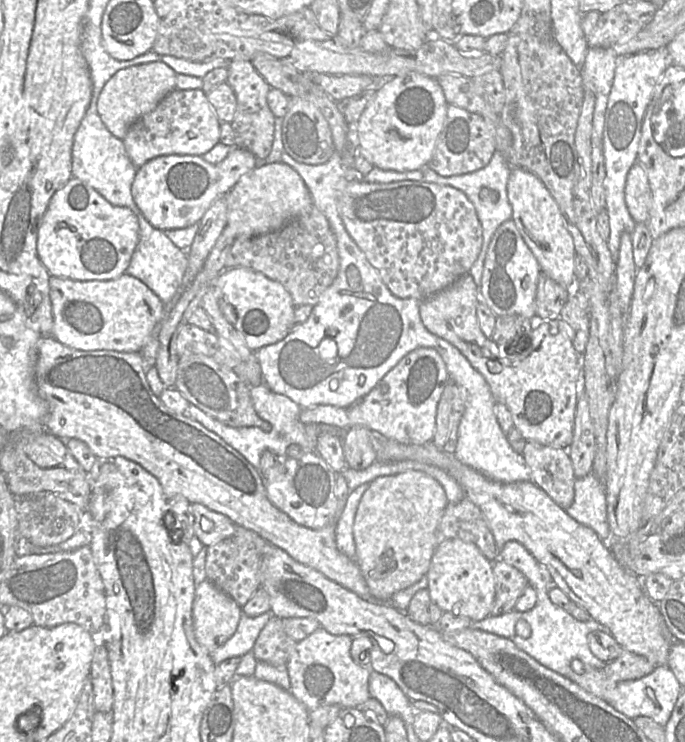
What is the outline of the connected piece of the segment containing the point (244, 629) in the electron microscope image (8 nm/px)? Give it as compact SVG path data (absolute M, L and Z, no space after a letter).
M270 611L255 617L242 613L235 633L210 654L213 662L218 665L228 658L242 657L251 652L259 633L272 616Z

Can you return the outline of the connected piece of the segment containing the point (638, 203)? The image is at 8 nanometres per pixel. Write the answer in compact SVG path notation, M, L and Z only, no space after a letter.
M638 161L627 174L625 202L636 223L647 223L651 208L651 188L647 173Z

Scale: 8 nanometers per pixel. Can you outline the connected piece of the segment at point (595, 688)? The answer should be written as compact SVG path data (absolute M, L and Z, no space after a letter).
M622 650L621 654L603 668L593 668L578 659L571 662L569 679L588 693L607 699L607 692L618 683L640 679L655 670L656 666L644 656Z

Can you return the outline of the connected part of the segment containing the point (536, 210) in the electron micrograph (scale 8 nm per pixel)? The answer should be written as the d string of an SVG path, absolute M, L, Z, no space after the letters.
M512 167L507 183L507 196L512 207L512 220L524 242L536 258L542 272L566 289L574 289L575 248L556 201L542 181L533 173Z

